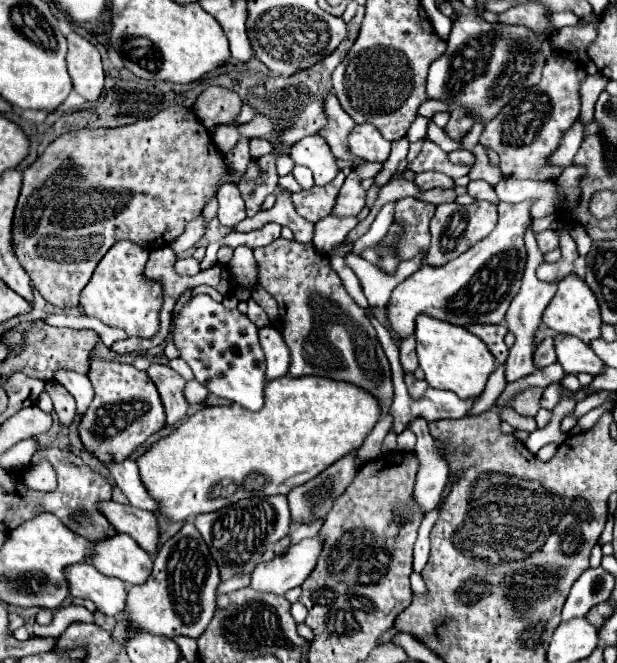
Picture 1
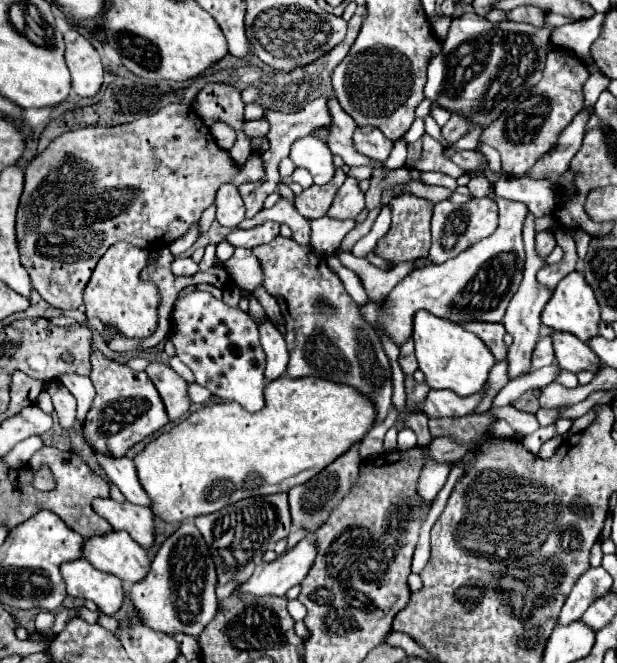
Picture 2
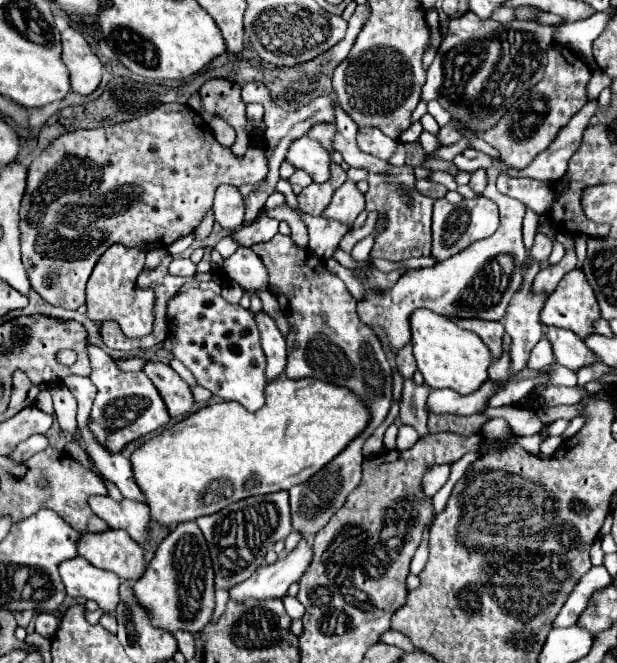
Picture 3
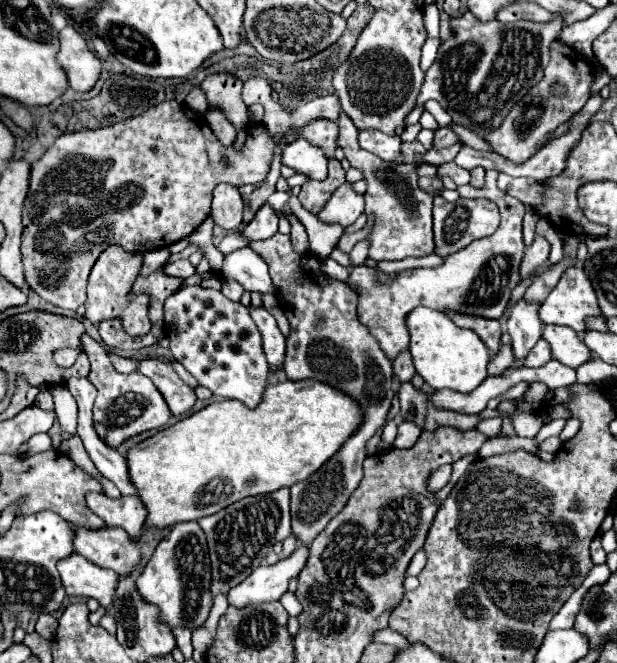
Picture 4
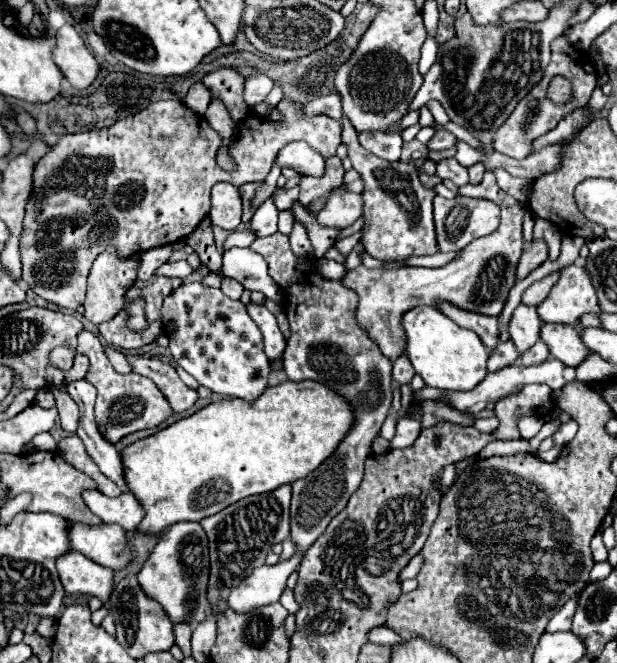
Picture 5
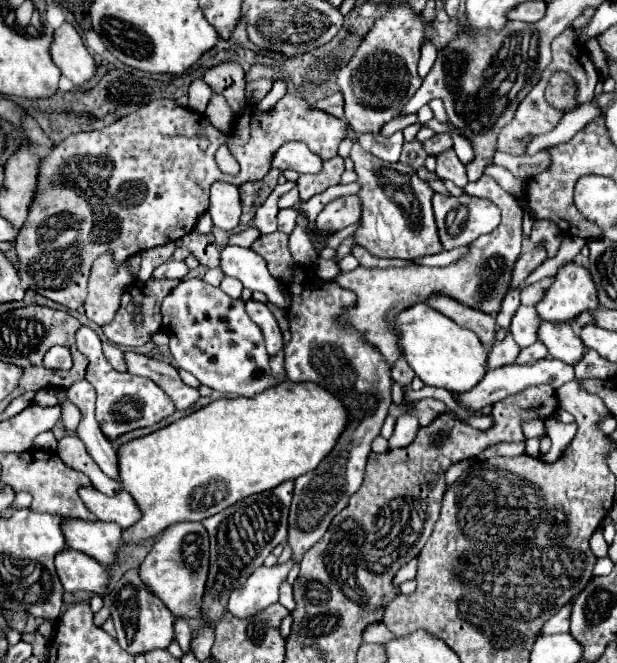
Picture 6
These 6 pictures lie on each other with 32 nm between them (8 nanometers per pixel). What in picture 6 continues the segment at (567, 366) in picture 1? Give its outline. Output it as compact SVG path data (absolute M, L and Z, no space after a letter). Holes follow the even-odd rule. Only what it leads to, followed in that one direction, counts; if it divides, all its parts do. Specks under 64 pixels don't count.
M542 320L536 336L542 344L546 344L552 358L564 360L568 364L576 364L582 358L582 340L574 334L570 324L552 324Z

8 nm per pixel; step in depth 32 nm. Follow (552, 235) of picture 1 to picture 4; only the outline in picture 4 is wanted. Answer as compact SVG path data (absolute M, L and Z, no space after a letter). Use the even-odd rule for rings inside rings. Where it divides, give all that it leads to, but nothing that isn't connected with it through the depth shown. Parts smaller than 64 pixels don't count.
M536 236L532 246L526 248L524 252L524 260L520 264L520 276L528 276L534 268L538 268L540 264L544 264L548 260L548 254L550 254L550 244L546 238L542 236Z

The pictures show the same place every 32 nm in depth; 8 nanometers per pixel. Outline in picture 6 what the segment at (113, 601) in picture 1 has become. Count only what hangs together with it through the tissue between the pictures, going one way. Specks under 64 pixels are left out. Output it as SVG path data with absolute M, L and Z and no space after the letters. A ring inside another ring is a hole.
M64 548L64 552L56 554L54 564L64 590L88 590L98 594L106 592L108 570L100 562L92 560L92 556L84 556L82 552L72 548Z

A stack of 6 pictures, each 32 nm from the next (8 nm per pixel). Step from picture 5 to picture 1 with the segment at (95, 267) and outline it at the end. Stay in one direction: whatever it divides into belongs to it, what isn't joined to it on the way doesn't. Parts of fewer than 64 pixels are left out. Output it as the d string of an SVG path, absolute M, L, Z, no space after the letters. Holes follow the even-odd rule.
M132 242L114 244L98 262L90 282L86 284L80 306L86 316L102 320L106 326L122 328L129 337L152 338L158 332L158 312L162 306L160 282L144 278L144 266L148 262L148 250L138 248Z

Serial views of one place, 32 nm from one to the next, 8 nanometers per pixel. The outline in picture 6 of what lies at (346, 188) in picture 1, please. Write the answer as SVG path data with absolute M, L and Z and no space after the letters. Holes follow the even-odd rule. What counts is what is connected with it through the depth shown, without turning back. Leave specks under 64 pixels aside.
M342 196L332 200L316 218L316 228L320 232L338 232L346 226L356 224L360 218L358 196Z

